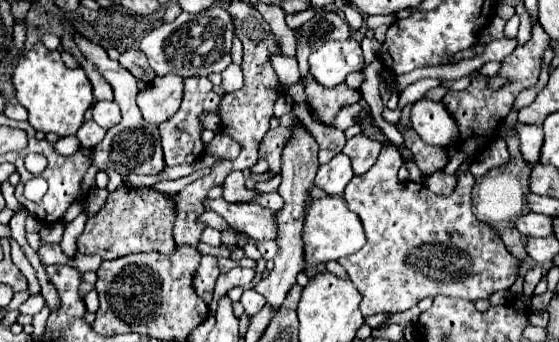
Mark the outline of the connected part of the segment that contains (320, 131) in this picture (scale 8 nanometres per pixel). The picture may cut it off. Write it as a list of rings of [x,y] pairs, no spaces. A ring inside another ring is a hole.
[[[299,102],[295,104],[297,106],[297,116],[307,124],[307,130],[313,134],[313,138],[317,140],[319,144],[319,162],[327,162],[331,160],[335,154],[339,154],[345,146],[345,132],[339,130],[339,128],[329,128],[329,126],[323,126],[315,116],[313,112],[309,110],[309,106],[305,102]]]

